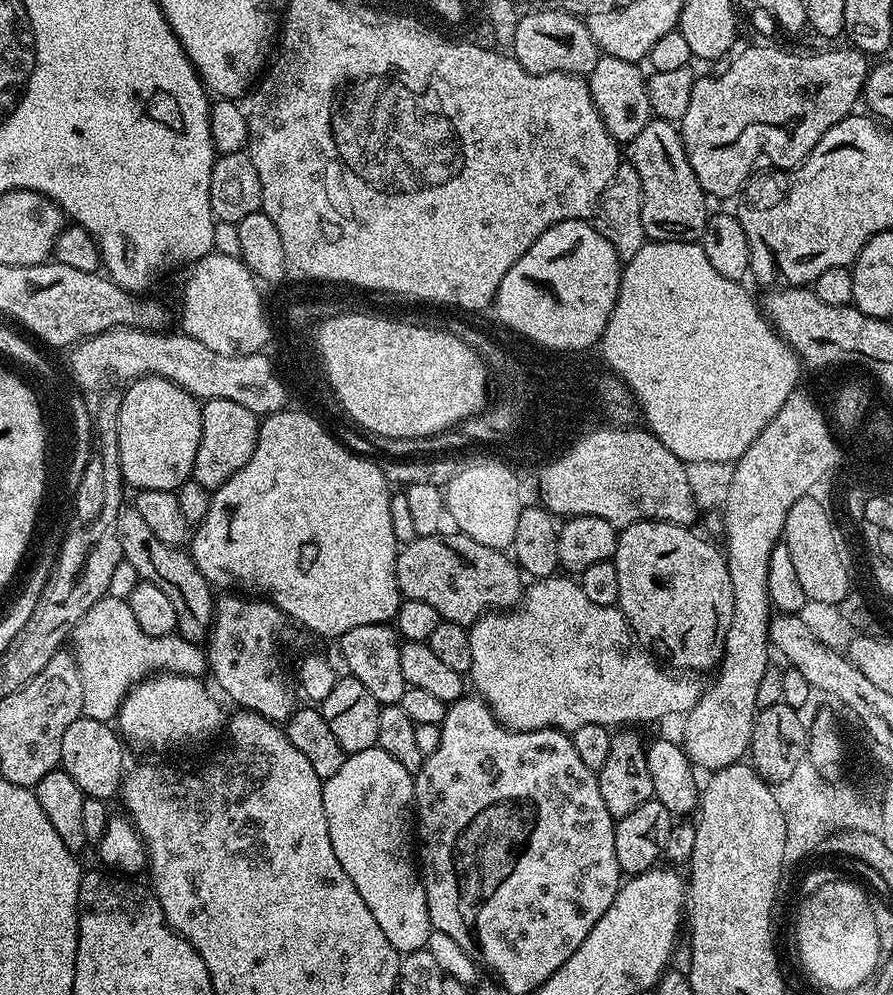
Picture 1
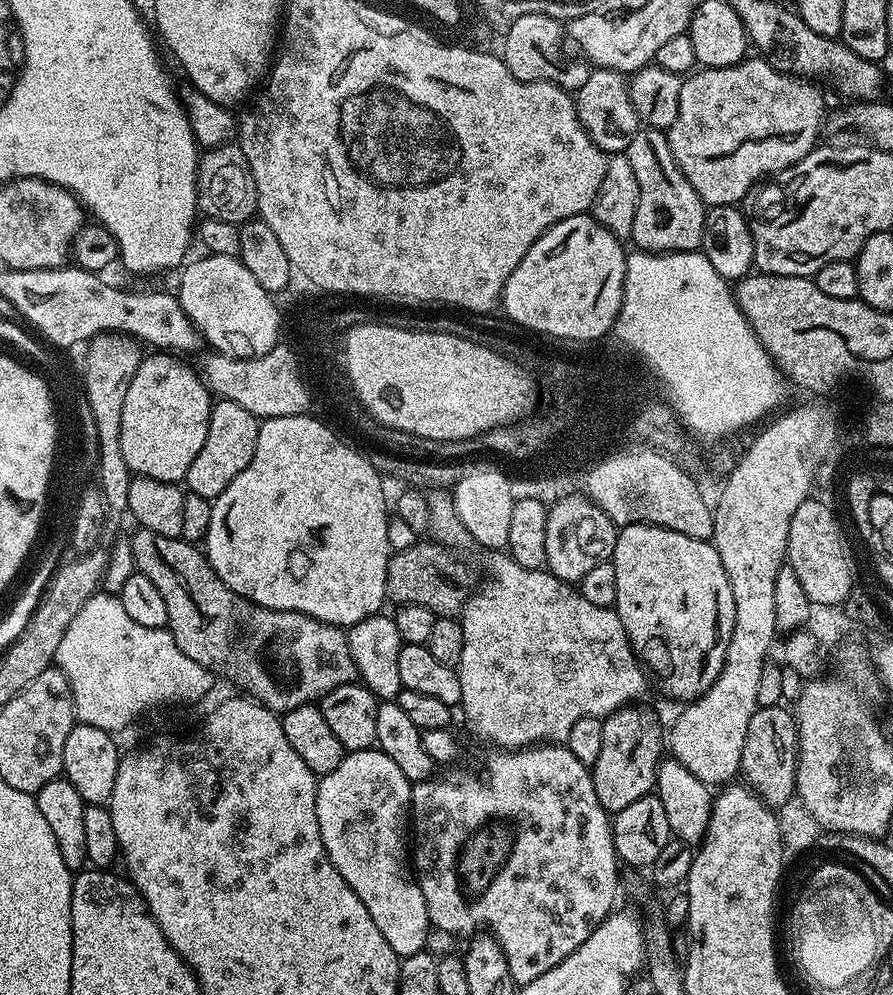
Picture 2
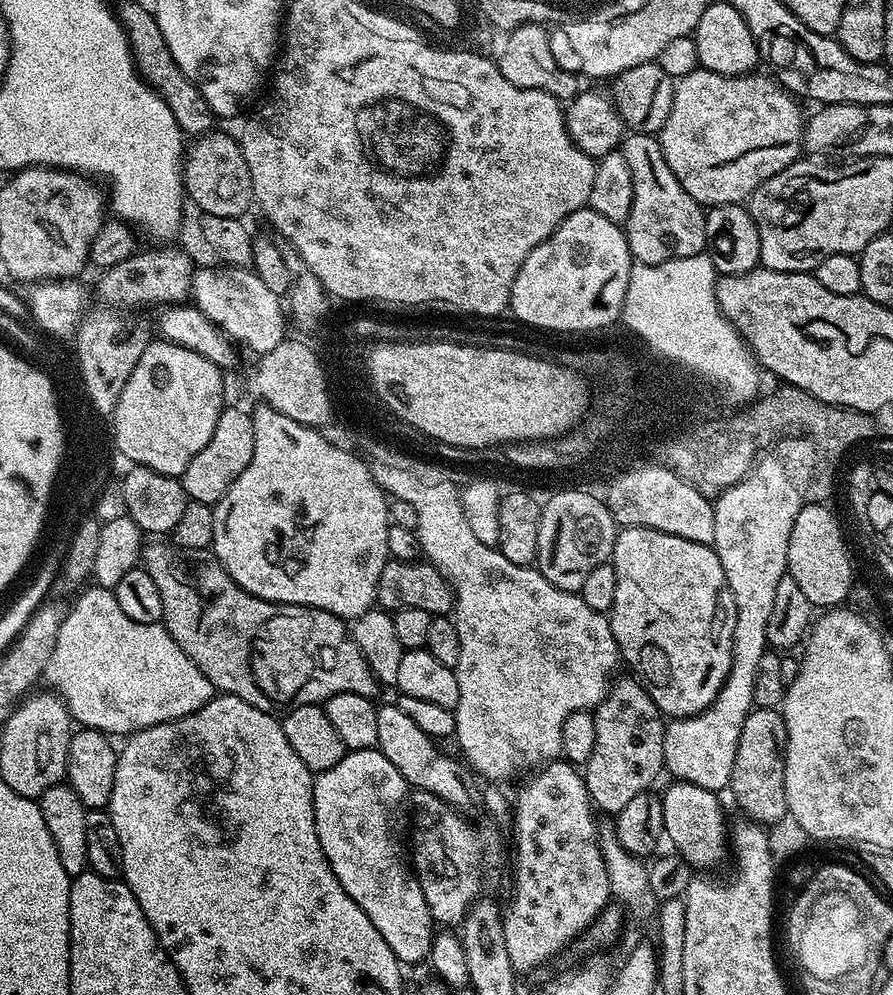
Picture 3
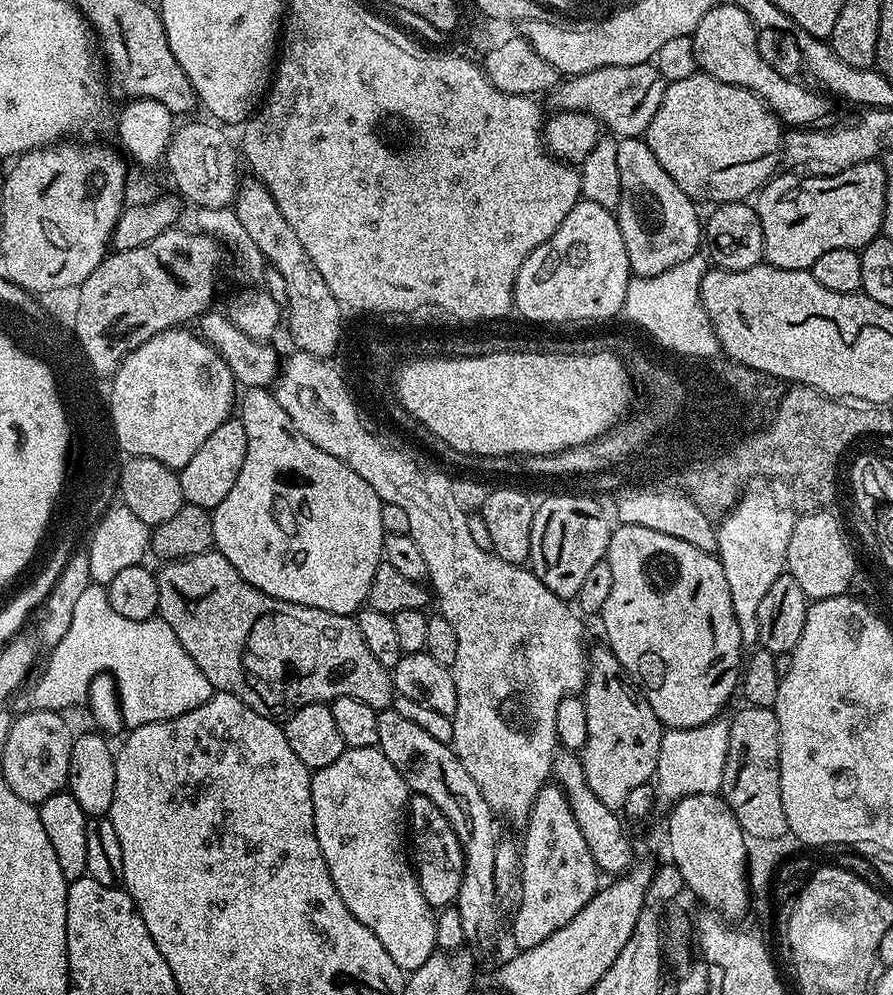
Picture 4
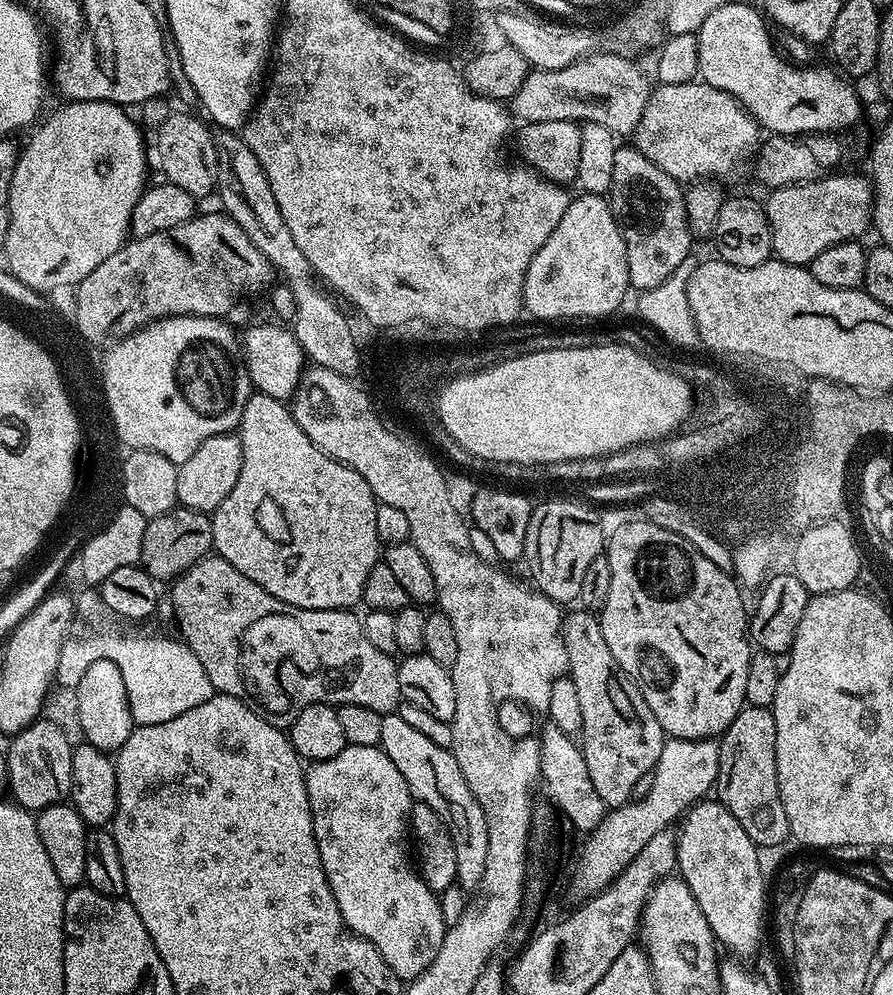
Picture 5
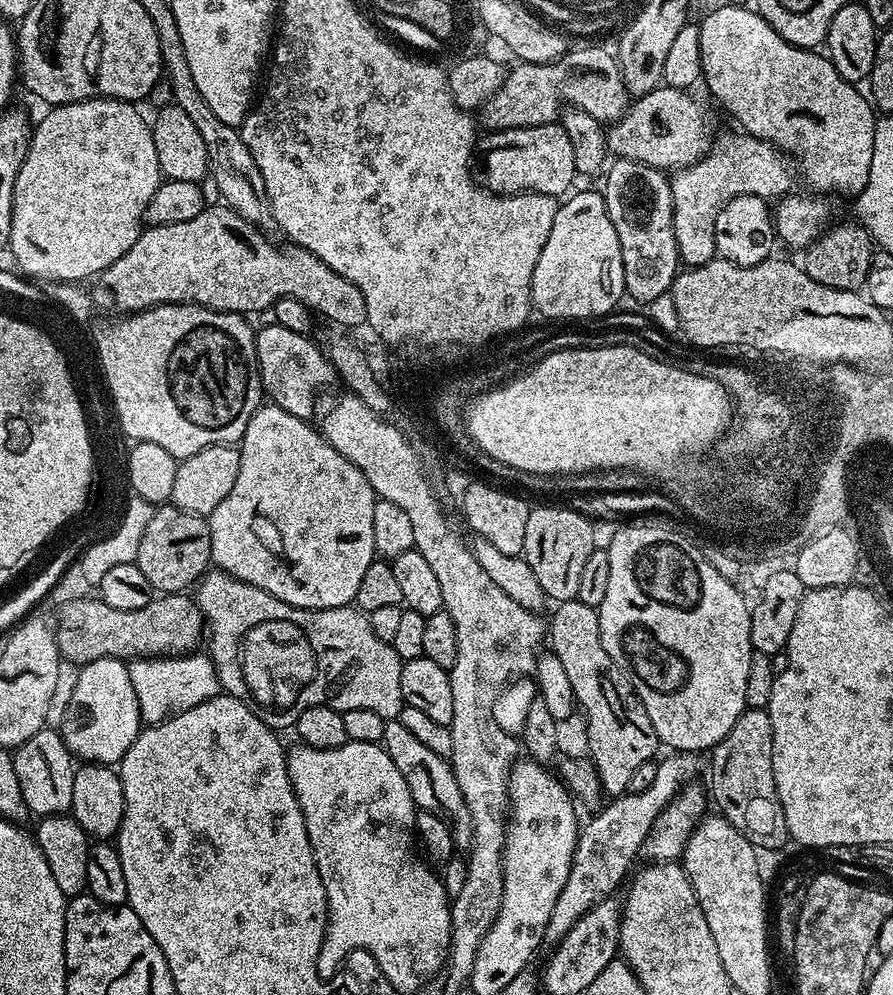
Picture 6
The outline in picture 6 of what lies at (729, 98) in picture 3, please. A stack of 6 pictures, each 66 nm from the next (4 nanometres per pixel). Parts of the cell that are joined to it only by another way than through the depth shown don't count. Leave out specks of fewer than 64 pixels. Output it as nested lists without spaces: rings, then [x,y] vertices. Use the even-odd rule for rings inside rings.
[[[661,86],[644,96],[635,97],[628,105],[628,111],[607,129],[606,139],[609,153],[621,160],[642,162],[651,168],[661,170],[675,170],[688,168],[708,155],[714,144],[712,128],[708,125],[708,116],[704,108],[692,97],[691,91],[682,88]]]

